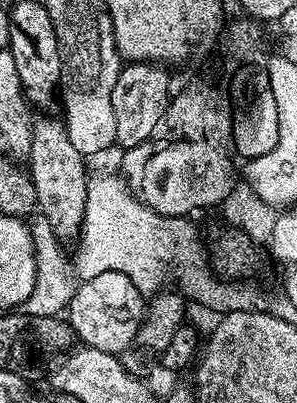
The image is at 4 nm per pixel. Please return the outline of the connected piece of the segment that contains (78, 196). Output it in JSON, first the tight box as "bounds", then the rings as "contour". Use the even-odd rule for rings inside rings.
{"bounds":[26,118,90,241],"contour":[[[33,118],[32,140],[30,141],[30,153],[26,160],[28,174],[34,181],[34,193],[36,194],[36,205],[38,211],[44,214],[50,221],[50,227],[60,241],[65,239],[75,240],[80,233],[80,226],[84,224],[84,214],[86,213],[86,193],[88,192],[88,180],[90,171],[84,168],[85,156],[74,149],[70,137],[66,133],[63,122],[56,119]]]}

